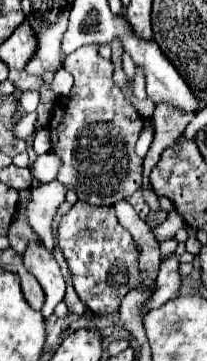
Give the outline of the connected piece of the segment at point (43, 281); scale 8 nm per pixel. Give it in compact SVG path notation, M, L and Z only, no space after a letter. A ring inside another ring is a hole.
M30 242L28 248L26 248L24 266L40 282L40 286L42 286L42 290L46 294L42 316L50 318L54 314L56 304L64 300L64 290L66 290L60 266L54 260L52 252L48 252L42 244L36 244L36 242Z

